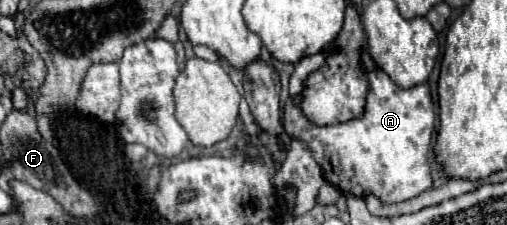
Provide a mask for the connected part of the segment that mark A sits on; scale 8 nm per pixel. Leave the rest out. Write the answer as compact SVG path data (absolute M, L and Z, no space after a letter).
M380 68L366 70L364 74L368 80L368 94L366 94L366 106L360 118L352 118L348 122L334 124L334 126L316 126L302 114L302 94L296 94L286 100L284 128L290 138L304 140L312 158L322 168L324 180L328 180L332 186L342 190L344 196L348 196L348 192L360 198L374 194L376 198L382 198L382 202L404 202L406 198L414 198L432 186L430 166L428 166L434 120L436 120L436 114L432 108L432 96L426 84L418 84L408 90L396 86L390 80L390 76Z

